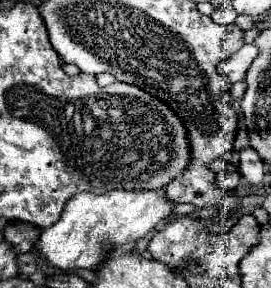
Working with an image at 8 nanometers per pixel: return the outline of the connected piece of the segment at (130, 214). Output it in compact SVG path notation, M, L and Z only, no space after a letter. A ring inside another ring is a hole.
M111 190L105 194L75 194L63 208L61 218L39 236L39 250L49 264L61 270L97 268L109 248L125 246L143 238L175 208L163 190Z

